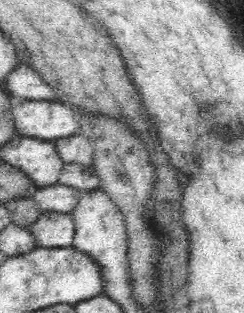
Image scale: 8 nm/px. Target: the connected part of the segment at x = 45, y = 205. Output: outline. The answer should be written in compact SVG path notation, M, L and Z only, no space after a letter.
M57 182L38 189L32 197L42 212L71 213L80 200L81 191Z

